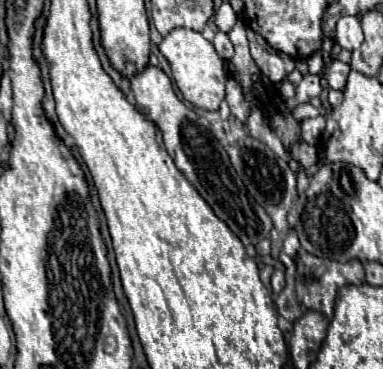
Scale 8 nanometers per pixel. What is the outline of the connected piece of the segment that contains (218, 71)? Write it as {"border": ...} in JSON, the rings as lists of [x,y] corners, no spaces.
{"border":[[[174,29],[170,31],[164,41],[160,43],[162,55],[168,59],[172,67],[174,81],[184,95],[186,101],[190,101],[194,107],[206,109],[206,111],[218,111],[220,103],[224,101],[224,83],[228,79],[228,73],[224,69],[224,61],[214,51],[214,45],[202,37],[198,31],[190,29]]]}

